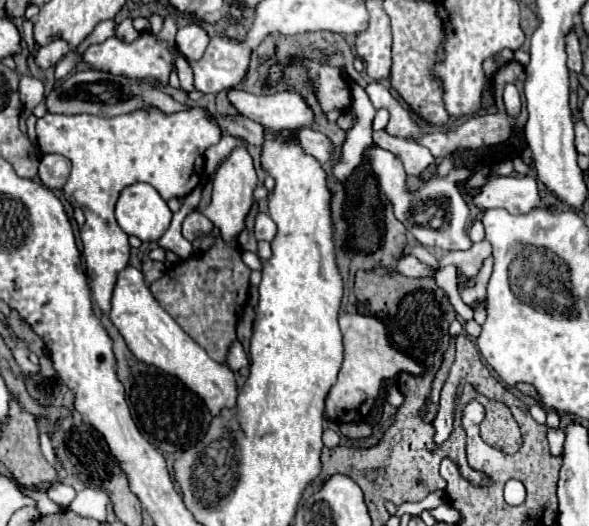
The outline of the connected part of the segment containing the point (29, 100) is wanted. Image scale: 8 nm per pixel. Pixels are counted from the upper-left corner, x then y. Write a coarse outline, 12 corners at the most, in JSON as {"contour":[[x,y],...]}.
{"contour":[[20,77],[20,99],[32,111],[44,99],[36,77]]}

